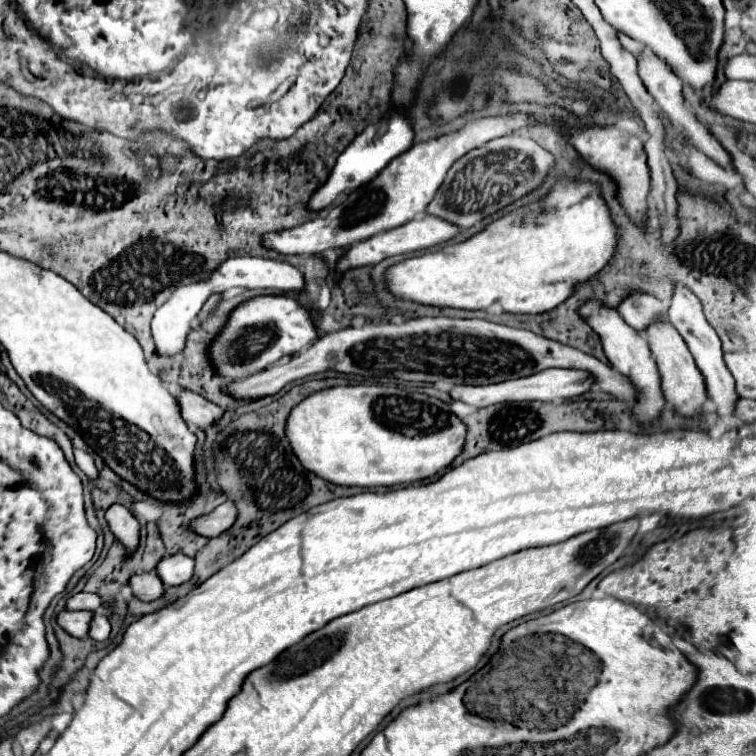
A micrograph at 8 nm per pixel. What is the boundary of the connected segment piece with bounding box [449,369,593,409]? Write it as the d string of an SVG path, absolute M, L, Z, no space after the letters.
M545 369L539 371L531 377L521 377L521 379L511 379L503 383L493 383L493 385L457 385L449 391L453 401L471 405L475 409L505 403L505 401L551 401L551 403L563 403L569 397L579 397L587 393L593 387L593 377L587 371L571 371L571 369Z

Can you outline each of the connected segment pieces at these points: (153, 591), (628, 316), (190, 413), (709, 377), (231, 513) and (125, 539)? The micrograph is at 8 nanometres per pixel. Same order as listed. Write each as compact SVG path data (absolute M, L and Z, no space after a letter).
M137 573L129 579L133 595L141 601L155 601L163 595L163 583L155 573Z
M635 293L627 297L619 305L619 313L623 315L625 323L639 333L643 333L645 327L649 327L653 321L667 321L667 307L647 293Z
M175 389L175 397L181 409L181 417L185 419L185 423L195 425L199 429L209 427L213 421L217 421L223 415L223 409L217 407L215 403L207 401L205 397L193 393L193 391L185 391L185 389Z
M676 285L674 288L673 299L671 299L671 305L669 305L669 321L679 331L679 335L685 339L697 367L705 375L709 397L713 399L713 403L717 407L717 415L719 417L733 417L735 415L735 403L737 403L739 395L735 391L735 381L733 381L729 369L723 363L721 341L719 341L715 329L707 323L707 319L703 315L703 309L701 309L701 301L684 286Z
M225 501L215 511L193 519L189 529L197 535L203 535L203 537L217 537L223 531L227 531L235 523L235 519L237 519L235 505L231 501Z
M119 503L111 505L105 513L105 519L109 523L109 529L113 535L125 545L127 553L133 553L139 545L139 523L131 515L131 511Z

